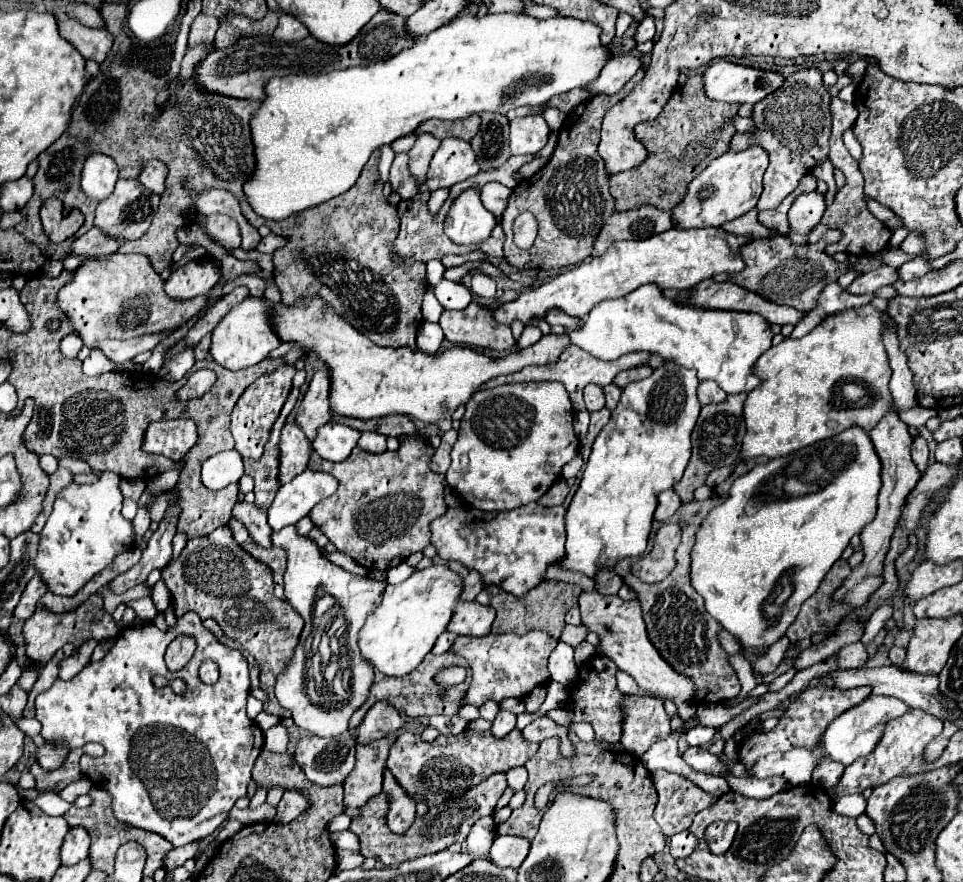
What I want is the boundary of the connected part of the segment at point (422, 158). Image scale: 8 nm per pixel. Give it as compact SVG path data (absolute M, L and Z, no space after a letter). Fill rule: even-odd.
M422 133L422 135L418 135L414 147L408 151L408 157L410 157L408 169L418 185L424 185L426 173L428 173L428 163L432 159L434 151L438 149L438 145L440 145L440 141L434 135Z

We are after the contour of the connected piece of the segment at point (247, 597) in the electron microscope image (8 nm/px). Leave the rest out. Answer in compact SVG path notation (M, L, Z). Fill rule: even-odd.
M218 527L214 533L190 539L180 557L162 569L162 577L172 593L176 617L186 611L196 611L202 619L216 619L224 633L236 639L260 663L260 687L266 689L270 697L270 701L264 703L264 711L278 717L290 717L290 711L278 705L274 685L294 655L304 629L304 619L288 601L274 595L270 567L250 557L234 541L228 527Z

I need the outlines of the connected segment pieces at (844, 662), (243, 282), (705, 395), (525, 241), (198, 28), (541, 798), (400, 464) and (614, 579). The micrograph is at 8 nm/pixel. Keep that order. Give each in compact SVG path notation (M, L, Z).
M858 643L846 645L836 653L836 661L838 661L838 669L858 669L866 663L866 647Z
M243 275L236 278L234 281L229 281L223 289L220 299L230 293L238 286L246 286L250 291L250 296L263 297L267 286L267 280L261 279L256 275Z
M700 381L700 387L698 387L698 401L702 405L708 405L708 403L722 403L726 399L726 393L718 387L718 383L714 381Z
M530 212L519 215L513 227L514 242L521 249L528 249L532 246L538 233L537 221Z
M200 13L190 29L190 37L188 37L188 45L196 47L196 45L206 45L212 47L212 39L218 31L218 19L216 17L208 17L204 13Z
M548 782L537 790L534 797L534 805L537 809L542 809L548 804L549 795L557 786L559 786L559 784Z
M408 437L398 447L398 451L366 453L356 447L350 453L350 457L344 459L342 463L332 463L322 459L318 453L312 453L308 469L332 473L340 483L334 497L320 501L314 507L314 513L310 513L314 525L322 529L322 533L330 539L330 543L338 547L338 551L350 555L358 565L362 565L368 571L388 571L390 567L402 563L410 553L424 551L424 547L430 543L430 523L448 511L448 507L444 505L446 477L430 469L432 455L434 447L418 437Z
M602 569L602 573L596 577L596 585L600 595L616 595L620 591L620 587L624 585L624 579L610 569Z

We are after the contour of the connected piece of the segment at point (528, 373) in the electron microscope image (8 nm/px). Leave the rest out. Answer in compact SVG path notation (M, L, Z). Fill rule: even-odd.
M570 345L562 357L558 359L558 363L554 365L542 365L542 367L524 367L522 371L518 373L512 373L512 375L502 375L502 377L496 377L492 381L488 381L482 389L486 387L496 387L496 385L502 385L502 383L518 383L518 381L560 381L564 383L564 387L568 389L568 393L572 391L580 391L584 389L588 383L594 383L594 385L610 385L614 381L614 377L620 373L620 371L628 371L632 367L640 367L640 365L646 365L650 359L650 353L630 353L626 357L620 357L618 361L602 361L602 359L596 359L592 357L590 353L586 353L584 349L576 347L576 345Z

